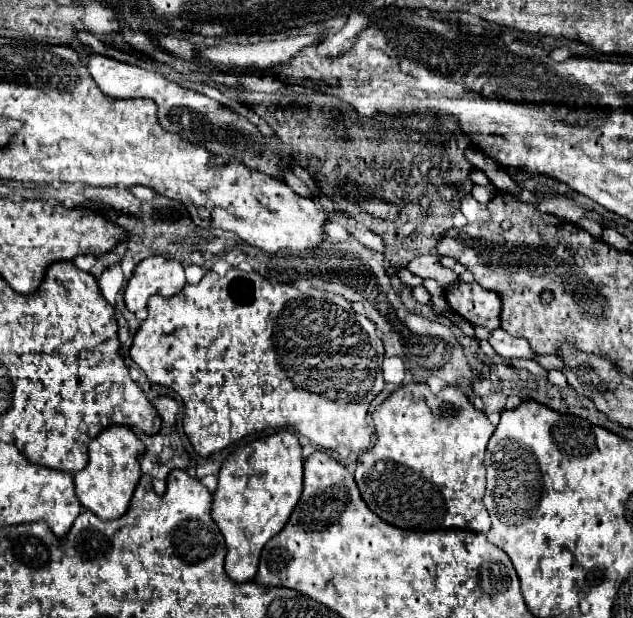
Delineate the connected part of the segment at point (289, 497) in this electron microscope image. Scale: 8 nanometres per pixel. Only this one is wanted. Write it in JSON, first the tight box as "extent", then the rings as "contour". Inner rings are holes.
{"extent":[213,431,303,581],"contour":[[[279,431],[235,449],[219,471],[219,487],[213,495],[213,521],[219,525],[225,543],[225,571],[237,581],[253,581],[263,545],[287,523],[303,489],[303,455],[297,435]]]}

